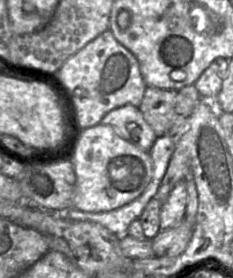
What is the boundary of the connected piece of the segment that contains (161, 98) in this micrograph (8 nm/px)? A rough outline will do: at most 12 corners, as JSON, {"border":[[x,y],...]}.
{"border":[[146,88],[139,110],[165,134],[178,90]]}

